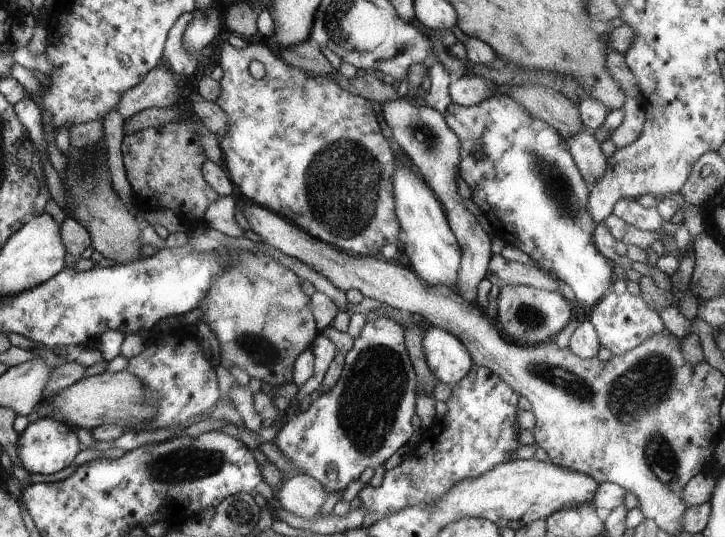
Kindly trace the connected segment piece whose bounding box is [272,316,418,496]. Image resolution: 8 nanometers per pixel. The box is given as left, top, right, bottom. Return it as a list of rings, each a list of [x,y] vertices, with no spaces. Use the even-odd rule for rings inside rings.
[[[381,316],[374,322],[366,322],[361,334],[354,338],[354,345],[344,360],[344,370],[332,390],[312,401],[304,412],[288,416],[272,440],[298,472],[319,479],[328,495],[339,496],[348,488],[350,482],[360,478],[366,468],[382,466],[400,446],[409,444],[410,438],[414,436],[410,420],[416,414],[414,406],[418,382],[404,344],[404,328],[395,319]]]

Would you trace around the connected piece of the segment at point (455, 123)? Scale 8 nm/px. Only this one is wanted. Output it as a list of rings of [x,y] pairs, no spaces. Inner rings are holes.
[[[492,95],[474,106],[463,107],[450,102],[443,115],[462,143],[459,178],[471,188],[471,199],[487,217],[494,234],[530,256],[542,270],[566,282],[574,291],[574,300],[581,305],[583,313],[598,305],[606,297],[606,292],[610,292],[612,266],[595,244],[597,223],[591,214],[591,189],[563,135],[508,95]],[[475,148],[482,151],[482,158],[475,159],[476,155],[472,153]]]

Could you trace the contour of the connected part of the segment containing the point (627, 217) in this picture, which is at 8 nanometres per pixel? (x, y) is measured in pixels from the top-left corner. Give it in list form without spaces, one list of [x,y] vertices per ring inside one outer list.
[[[620,199],[615,204],[612,214],[624,222],[639,228],[640,230],[662,230],[663,222],[666,222],[656,210],[656,207],[644,208],[637,200]]]

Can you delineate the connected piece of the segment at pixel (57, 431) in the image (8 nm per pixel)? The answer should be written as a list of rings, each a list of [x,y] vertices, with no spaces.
[[[40,417],[34,423],[28,424],[26,429],[18,434],[18,458],[20,464],[30,474],[50,475],[60,472],[64,468],[72,465],[76,454],[80,452],[80,442],[78,436],[72,428],[60,421],[52,420],[52,417]]]

